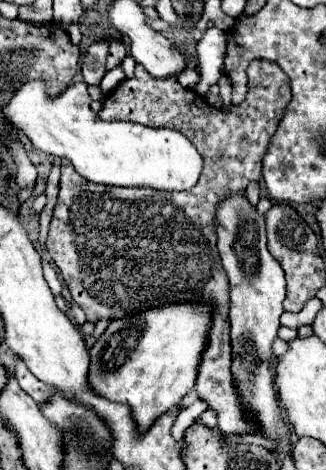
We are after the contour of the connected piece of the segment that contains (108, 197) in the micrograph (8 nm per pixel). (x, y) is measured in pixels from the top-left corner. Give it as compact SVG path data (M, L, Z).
M252 61L252 65L248 67L248 77L250 77L250 91L248 91L248 97L240 103L240 105L234 105L230 111L218 111L216 107L212 107L206 97L198 95L196 91L192 89L186 89L182 87L176 77L164 77L164 79L158 79L154 75L150 75L144 65L136 63L136 73L132 79L126 79L124 83L120 83L120 87L116 87L112 91L112 95L106 95L104 101L102 101L102 109L98 111L102 119L108 119L108 121L132 121L132 123L140 123L140 125L150 125L150 127L168 127L168 129L178 129L182 135L186 135L192 145L198 149L198 153L202 155L204 159L204 167L202 167L202 175L198 179L198 183L188 189L188 191L172 191L172 193L166 193L166 191L148 191L148 189L138 189L138 187L108 187L108 185L98 185L98 183L90 183L86 181L84 177L76 175L72 163L68 161L62 161L62 175L60 175L60 193L58 193L58 201L56 201L56 207L54 207L54 213L52 213L52 221L50 221L50 233L48 233L48 253L52 255L52 261L56 263L56 267L60 269L60 275L62 279L68 283L70 287L70 293L72 293L72 299L82 307L82 311L86 313L86 319L90 323L96 323L98 319L108 319L108 321L114 321L114 319L124 319L124 317L130 317L134 313L144 313L148 309L154 309L154 307L164 307L164 305L172 305L172 303L206 303L210 305L212 309L212 321L210 321L210 331L208 331L208 343L202 351L202 359L200 359L200 369L198 369L198 377L196 377L196 393L198 393L198 399L206 401L208 403L208 409L216 413L216 419L218 419L218 429L222 433L256 433L256 427L252 425L252 419L248 419L244 415L244 411L240 411L240 405L238 405L238 399L236 399L236 389L232 385L232 373L230 373L230 363L232 363L232 355L230 355L230 323L228 323L228 277L222 269L222 263L220 263L220 257L218 257L218 249L216 249L216 211L218 211L218 205L228 197L228 195L234 195L236 193L246 193L248 185L250 183L260 183L262 179L262 159L266 155L266 149L268 149L268 143L270 143L270 137L274 135L276 131L276 123L280 121L280 115L284 113L284 105L288 105L288 99L290 99L290 83L288 83L288 77L284 75L284 71L280 71L280 67L276 67L274 63L268 63L268 61Z

